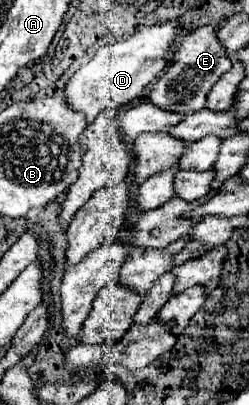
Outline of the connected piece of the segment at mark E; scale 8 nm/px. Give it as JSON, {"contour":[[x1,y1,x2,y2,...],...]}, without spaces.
{"contour":[[208,23,182,39,180,49,174,53,174,61,162,71,160,81,156,81,156,85,150,91,150,99,154,105,174,113,196,113,204,109,208,91,232,67,226,49,216,37,218,27,220,23]]}

